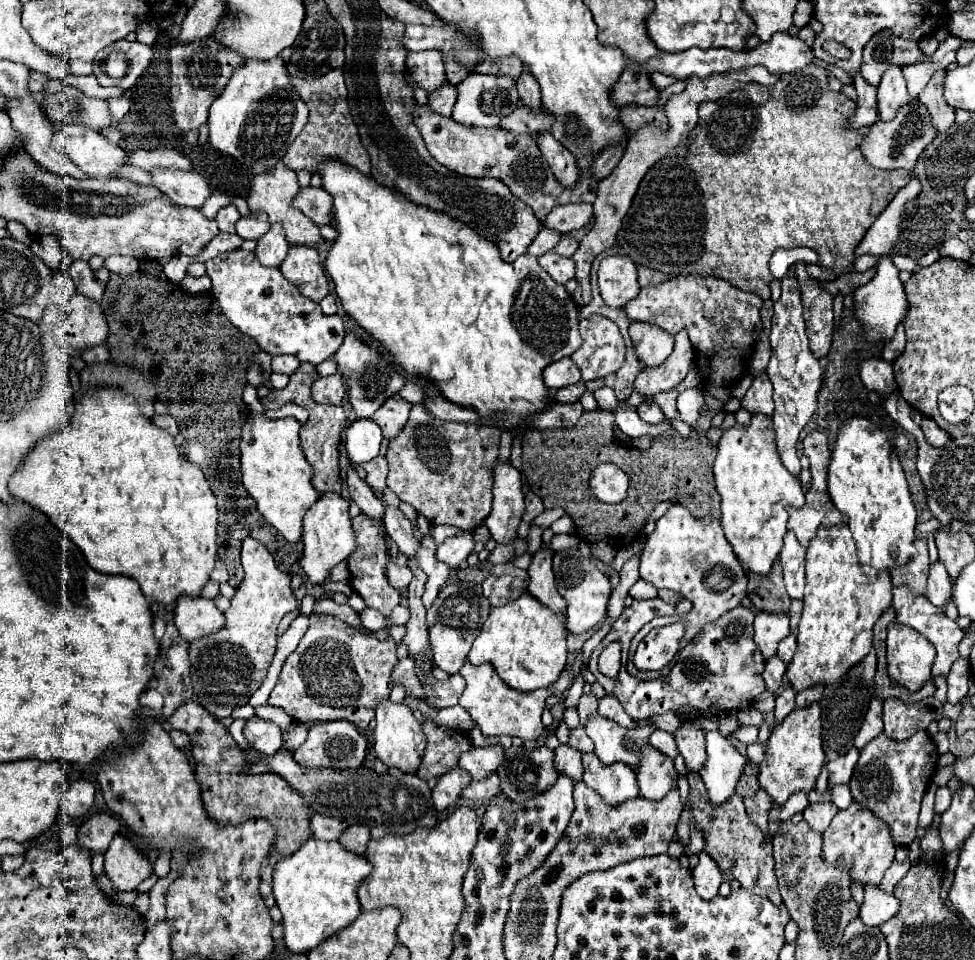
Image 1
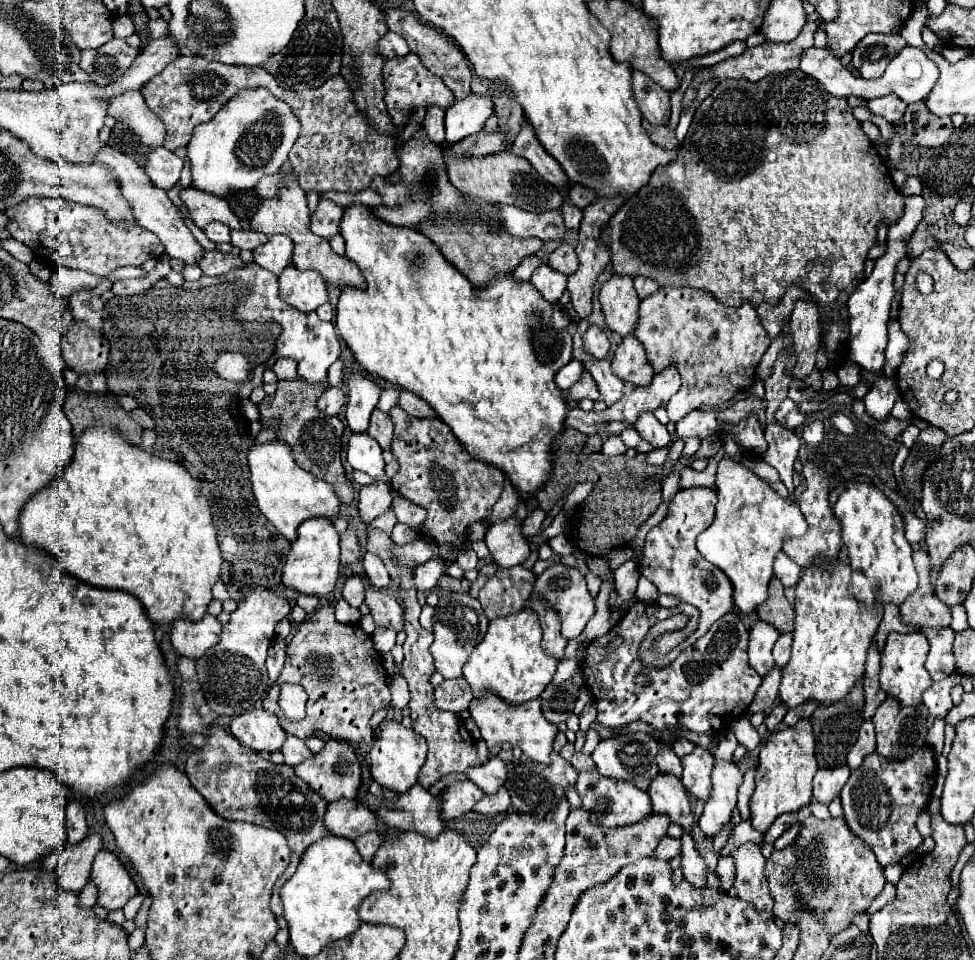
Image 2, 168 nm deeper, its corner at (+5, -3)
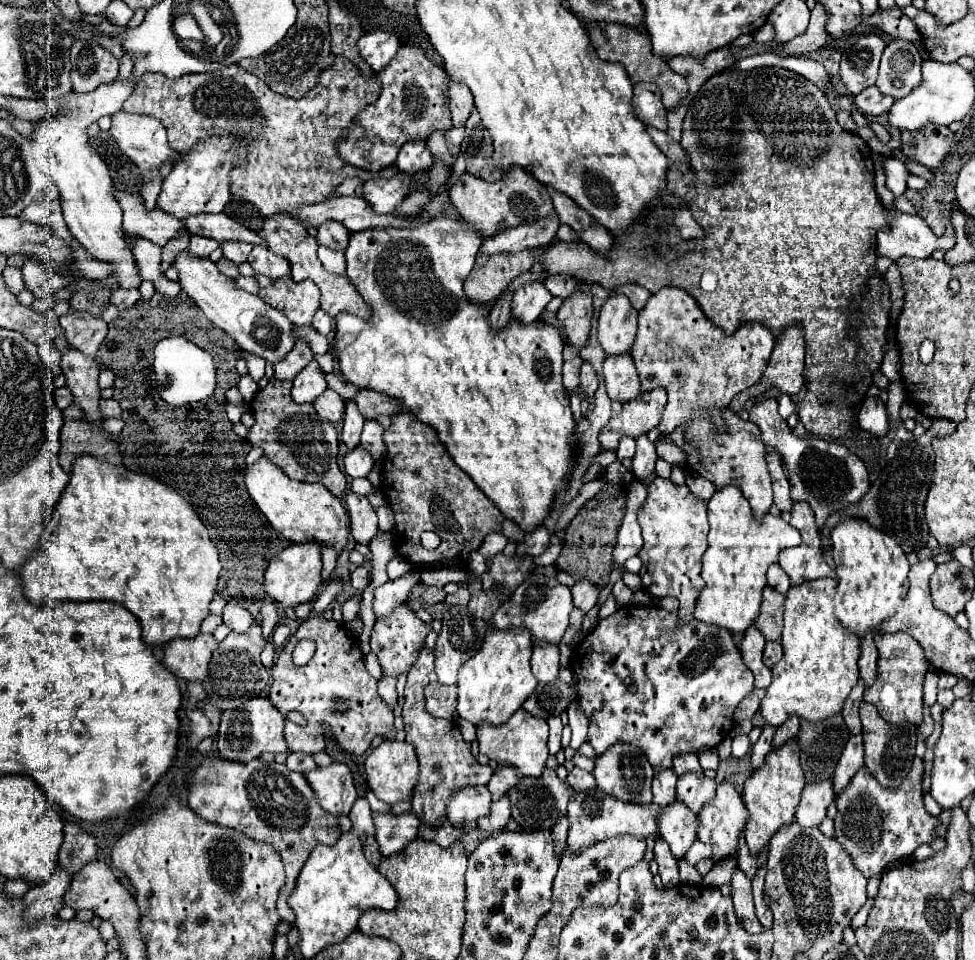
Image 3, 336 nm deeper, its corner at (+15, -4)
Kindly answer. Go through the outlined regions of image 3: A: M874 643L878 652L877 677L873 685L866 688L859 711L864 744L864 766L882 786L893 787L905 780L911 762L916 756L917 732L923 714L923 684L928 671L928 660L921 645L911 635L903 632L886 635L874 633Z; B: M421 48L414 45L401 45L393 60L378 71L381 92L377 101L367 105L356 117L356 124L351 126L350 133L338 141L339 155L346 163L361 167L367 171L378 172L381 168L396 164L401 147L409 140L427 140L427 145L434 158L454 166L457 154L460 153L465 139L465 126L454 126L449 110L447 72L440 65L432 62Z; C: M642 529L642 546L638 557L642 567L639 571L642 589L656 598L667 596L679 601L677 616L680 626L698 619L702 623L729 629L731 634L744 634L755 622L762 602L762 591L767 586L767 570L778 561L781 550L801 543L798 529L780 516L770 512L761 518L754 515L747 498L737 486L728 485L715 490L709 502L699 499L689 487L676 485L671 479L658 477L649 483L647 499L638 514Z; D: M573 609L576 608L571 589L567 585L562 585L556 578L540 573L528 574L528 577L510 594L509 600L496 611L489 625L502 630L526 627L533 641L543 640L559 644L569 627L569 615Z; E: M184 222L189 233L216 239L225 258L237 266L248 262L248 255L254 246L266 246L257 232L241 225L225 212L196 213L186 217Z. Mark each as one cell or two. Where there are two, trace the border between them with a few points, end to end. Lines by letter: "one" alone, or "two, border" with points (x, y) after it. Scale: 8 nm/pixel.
A: two, border (863, 701), (870, 702), (878, 710), (878, 714), (888, 722), (910, 721), (917, 726)
B: two, border (452, 124), (449, 128), (435, 130), (428, 137), (428, 140)
C: two, border (708, 502), (709, 530), (700, 561), (704, 588), (696, 601), (694, 617)
D: one
E: two, border (220, 244), (224, 240), (242, 240), (249, 242), (253, 246)

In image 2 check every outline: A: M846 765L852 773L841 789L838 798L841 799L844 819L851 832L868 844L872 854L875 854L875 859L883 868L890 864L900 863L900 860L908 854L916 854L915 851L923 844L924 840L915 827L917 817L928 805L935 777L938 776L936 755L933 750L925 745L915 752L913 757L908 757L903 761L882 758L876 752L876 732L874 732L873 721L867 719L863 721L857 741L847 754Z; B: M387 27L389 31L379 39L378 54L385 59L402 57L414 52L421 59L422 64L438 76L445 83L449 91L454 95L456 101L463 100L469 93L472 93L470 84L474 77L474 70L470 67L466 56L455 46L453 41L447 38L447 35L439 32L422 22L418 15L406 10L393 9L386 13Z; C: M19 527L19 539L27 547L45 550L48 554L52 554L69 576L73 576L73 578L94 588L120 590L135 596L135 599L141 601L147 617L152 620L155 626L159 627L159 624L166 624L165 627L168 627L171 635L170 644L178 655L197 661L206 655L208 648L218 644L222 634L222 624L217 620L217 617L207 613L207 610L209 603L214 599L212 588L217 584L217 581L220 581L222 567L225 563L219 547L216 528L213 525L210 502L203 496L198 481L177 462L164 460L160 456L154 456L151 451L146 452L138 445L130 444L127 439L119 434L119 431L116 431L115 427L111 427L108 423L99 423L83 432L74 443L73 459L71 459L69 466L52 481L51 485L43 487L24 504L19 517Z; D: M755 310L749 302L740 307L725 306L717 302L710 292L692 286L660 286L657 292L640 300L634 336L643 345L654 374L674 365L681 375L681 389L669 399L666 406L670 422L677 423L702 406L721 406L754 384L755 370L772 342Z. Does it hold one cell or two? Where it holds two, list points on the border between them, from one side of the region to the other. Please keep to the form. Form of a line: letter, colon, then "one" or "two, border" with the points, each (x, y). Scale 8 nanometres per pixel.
A: two, border (875, 751), (871, 752), (852, 771)
B: two, border (389, 31), (398, 33), (406, 41), (410, 50)
C: two, border (208, 613), (196, 621), (179, 618), (168, 627)
D: one

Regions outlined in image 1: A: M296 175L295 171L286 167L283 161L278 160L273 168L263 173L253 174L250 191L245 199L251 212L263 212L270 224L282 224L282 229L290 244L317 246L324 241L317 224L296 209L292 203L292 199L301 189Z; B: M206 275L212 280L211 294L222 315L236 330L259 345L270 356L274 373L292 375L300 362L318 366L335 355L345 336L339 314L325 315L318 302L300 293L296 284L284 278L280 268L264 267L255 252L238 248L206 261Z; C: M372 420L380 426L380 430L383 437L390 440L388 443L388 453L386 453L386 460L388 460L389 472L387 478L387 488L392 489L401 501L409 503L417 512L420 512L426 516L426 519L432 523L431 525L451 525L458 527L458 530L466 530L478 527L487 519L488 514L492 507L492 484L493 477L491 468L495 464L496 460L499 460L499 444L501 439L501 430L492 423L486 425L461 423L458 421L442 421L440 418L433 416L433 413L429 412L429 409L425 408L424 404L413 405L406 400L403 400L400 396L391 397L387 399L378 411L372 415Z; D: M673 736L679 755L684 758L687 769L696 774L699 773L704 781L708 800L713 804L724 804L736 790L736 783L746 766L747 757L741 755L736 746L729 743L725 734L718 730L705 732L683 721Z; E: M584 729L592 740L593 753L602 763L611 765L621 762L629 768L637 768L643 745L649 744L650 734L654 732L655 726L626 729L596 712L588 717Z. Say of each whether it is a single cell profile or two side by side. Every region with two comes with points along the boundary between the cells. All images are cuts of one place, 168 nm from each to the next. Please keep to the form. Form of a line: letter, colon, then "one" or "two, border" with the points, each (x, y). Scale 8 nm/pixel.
A: one
B: two, border (272, 356), (289, 353), (301, 361)
C: two, border (413, 405), (409, 410), (407, 420), (391, 440)
D: two, border (705, 732), (704, 747), (706, 755), (705, 761), (699, 768), (699, 772)
E: one

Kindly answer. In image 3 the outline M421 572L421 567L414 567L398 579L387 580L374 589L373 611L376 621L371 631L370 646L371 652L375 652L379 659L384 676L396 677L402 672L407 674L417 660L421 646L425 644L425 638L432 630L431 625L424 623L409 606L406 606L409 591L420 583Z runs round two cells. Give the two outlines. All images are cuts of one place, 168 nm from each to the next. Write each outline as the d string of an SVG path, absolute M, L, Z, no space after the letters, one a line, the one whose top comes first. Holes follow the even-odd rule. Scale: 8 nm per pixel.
M414 567L398 579L387 580L386 583L374 589L375 618L386 617L396 607L406 604L409 591L413 589L414 585L420 583L421 572L421 567Z
M406 604L396 607L386 617L376 618L371 631L370 646L371 652L375 652L379 659L384 676L396 677L402 672L409 672L431 628L431 625L424 623Z

